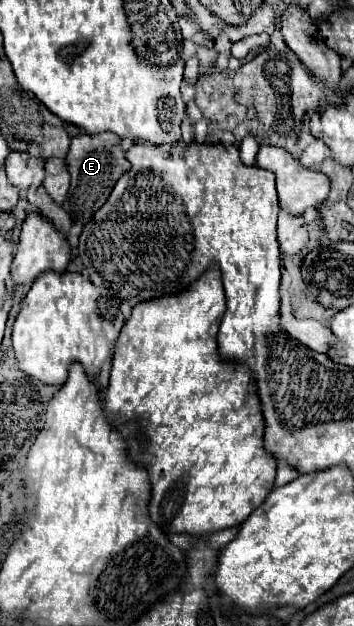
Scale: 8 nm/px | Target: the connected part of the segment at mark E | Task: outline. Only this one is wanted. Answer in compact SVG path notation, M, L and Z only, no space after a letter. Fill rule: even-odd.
M111 133L103 135L77 135L71 139L71 147L67 153L67 169L71 175L71 187L65 203L61 205L77 225L85 225L97 211L99 207L105 205L109 199L117 179L129 171L129 161L125 159L119 137Z

